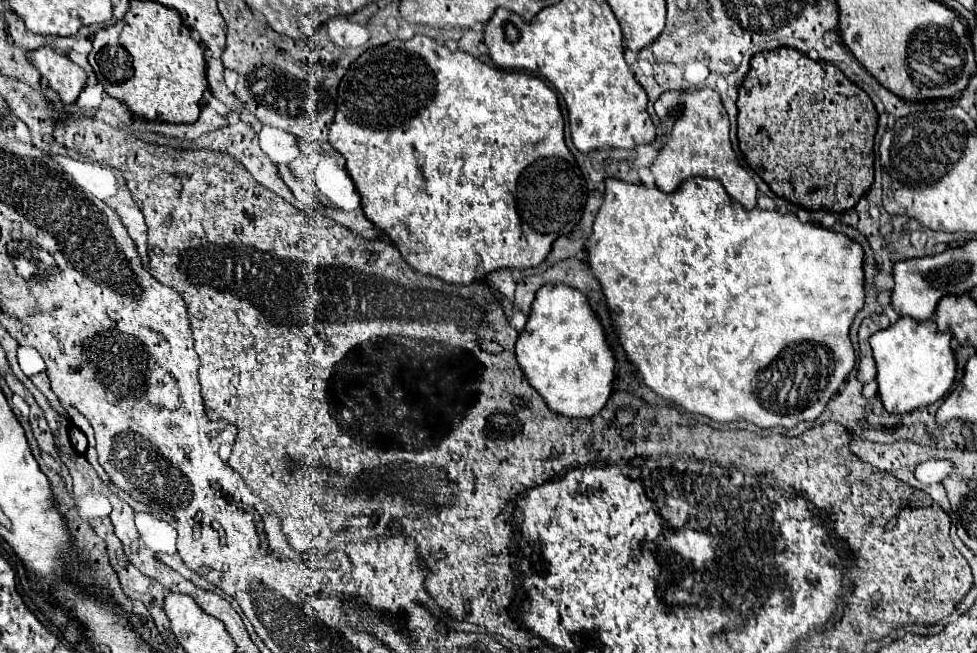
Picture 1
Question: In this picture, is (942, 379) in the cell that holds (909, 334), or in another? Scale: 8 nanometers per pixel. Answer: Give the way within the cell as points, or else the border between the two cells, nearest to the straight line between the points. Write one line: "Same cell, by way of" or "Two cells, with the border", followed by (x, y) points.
Same cell, by way of (940, 379)

